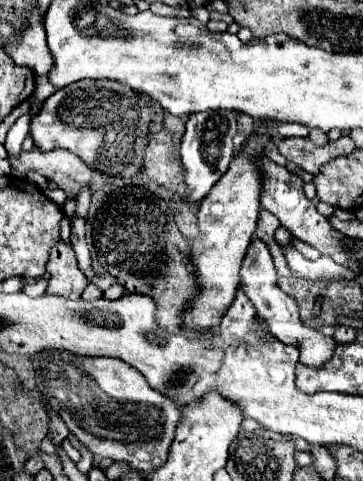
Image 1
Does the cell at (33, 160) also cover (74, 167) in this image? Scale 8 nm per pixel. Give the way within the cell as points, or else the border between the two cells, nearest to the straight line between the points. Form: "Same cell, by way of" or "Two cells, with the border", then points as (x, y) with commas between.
Same cell, by way of (54, 160)

